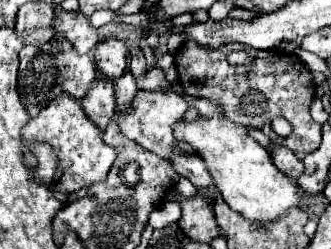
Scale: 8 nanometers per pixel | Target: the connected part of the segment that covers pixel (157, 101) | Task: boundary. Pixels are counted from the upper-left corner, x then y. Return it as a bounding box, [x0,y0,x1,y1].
[119,91,187,159]

